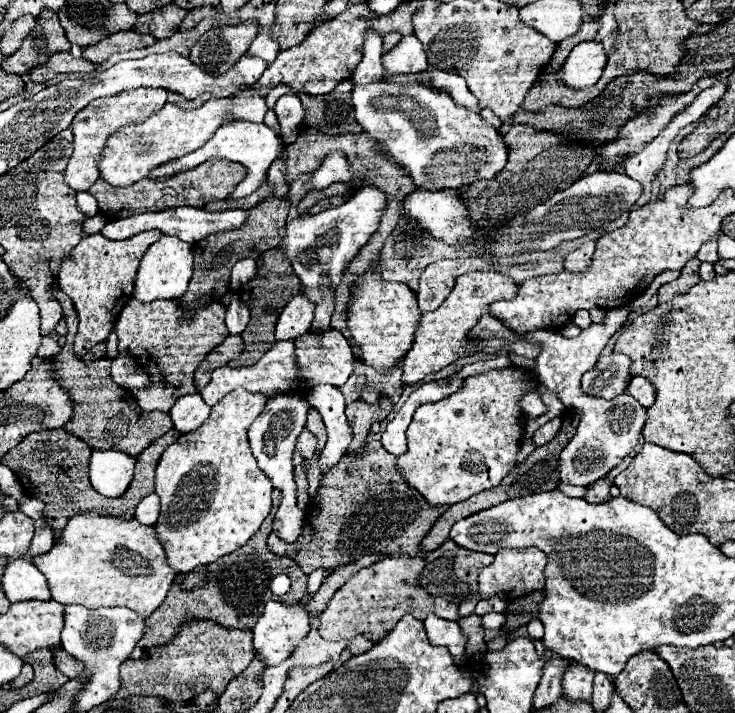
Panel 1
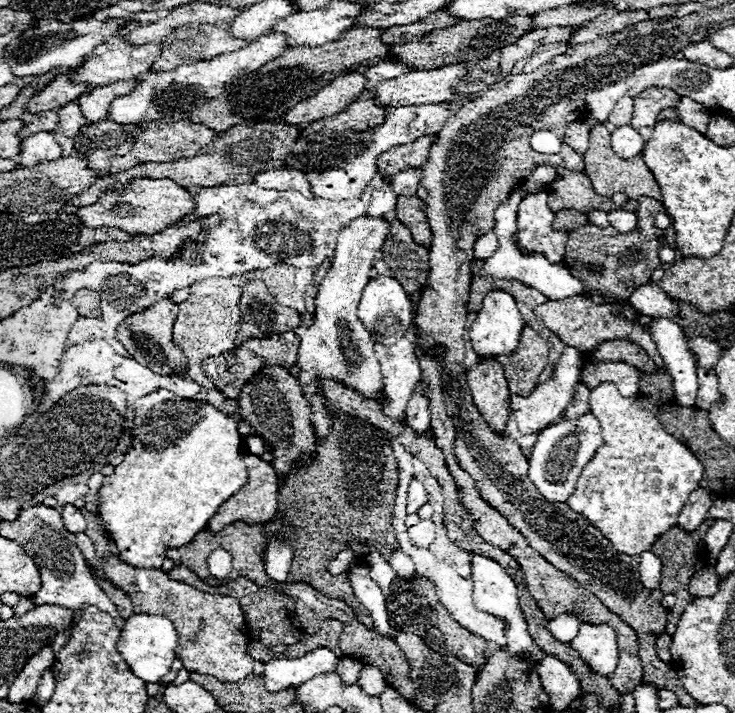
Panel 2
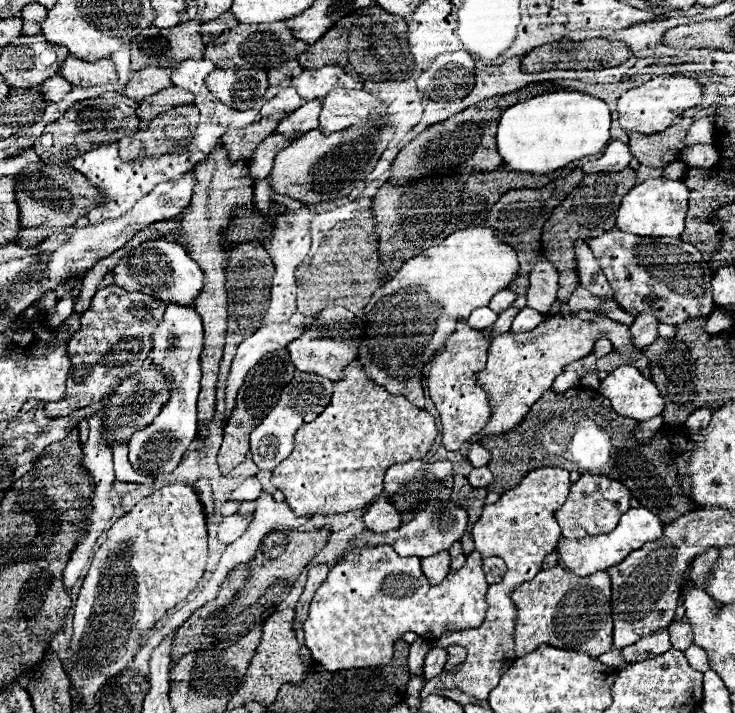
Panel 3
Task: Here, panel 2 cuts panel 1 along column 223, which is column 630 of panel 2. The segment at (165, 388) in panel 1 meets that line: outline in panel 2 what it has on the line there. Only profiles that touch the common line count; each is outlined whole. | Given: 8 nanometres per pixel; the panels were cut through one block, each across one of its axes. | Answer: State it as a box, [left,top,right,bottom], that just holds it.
[534,296,664,374]

